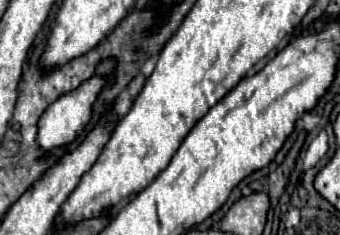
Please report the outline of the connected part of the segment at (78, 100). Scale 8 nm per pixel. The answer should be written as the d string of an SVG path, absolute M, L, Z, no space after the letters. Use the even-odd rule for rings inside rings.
M98 76L98 80L86 80L86 84L82 84L82 88L78 88L78 92L66 92L66 96L62 96L62 100L54 100L54 104L50 104L50 108L46 108L46 112L42 114L42 120L38 120L38 144L42 144L42 148L46 148L46 152L50 152L50 156L52 156L52 150L72 144L74 140L78 140L82 136L88 122L92 120L92 108L96 104L104 84L106 84L106 80L102 80L102 76Z

